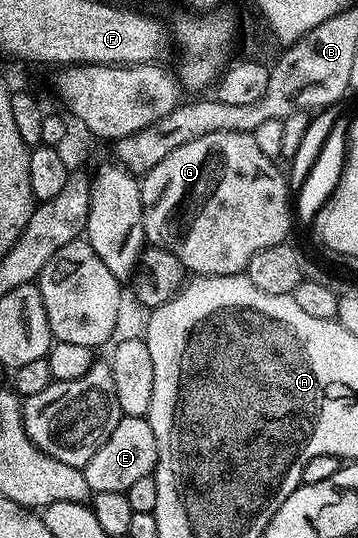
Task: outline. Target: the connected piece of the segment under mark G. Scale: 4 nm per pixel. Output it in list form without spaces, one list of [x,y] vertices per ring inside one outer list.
[[[210,132],[210,136],[201,136],[198,140],[190,140],[190,144],[182,144],[178,148],[174,148],[174,152],[170,152],[166,156],[166,160],[162,160],[153,170],[149,170],[147,174],[143,175],[140,182],[142,204],[144,205],[145,239],[151,245],[158,246],[161,250],[178,256],[178,260],[183,264],[185,271],[191,272],[193,275],[226,276],[227,274],[244,274],[250,264],[250,256],[254,256],[254,252],[262,252],[262,248],[281,245],[287,239],[284,237],[292,230],[294,206],[291,201],[288,203],[288,182],[284,179],[284,174],[279,168],[281,169],[270,156],[265,156],[261,152],[252,133]]]

